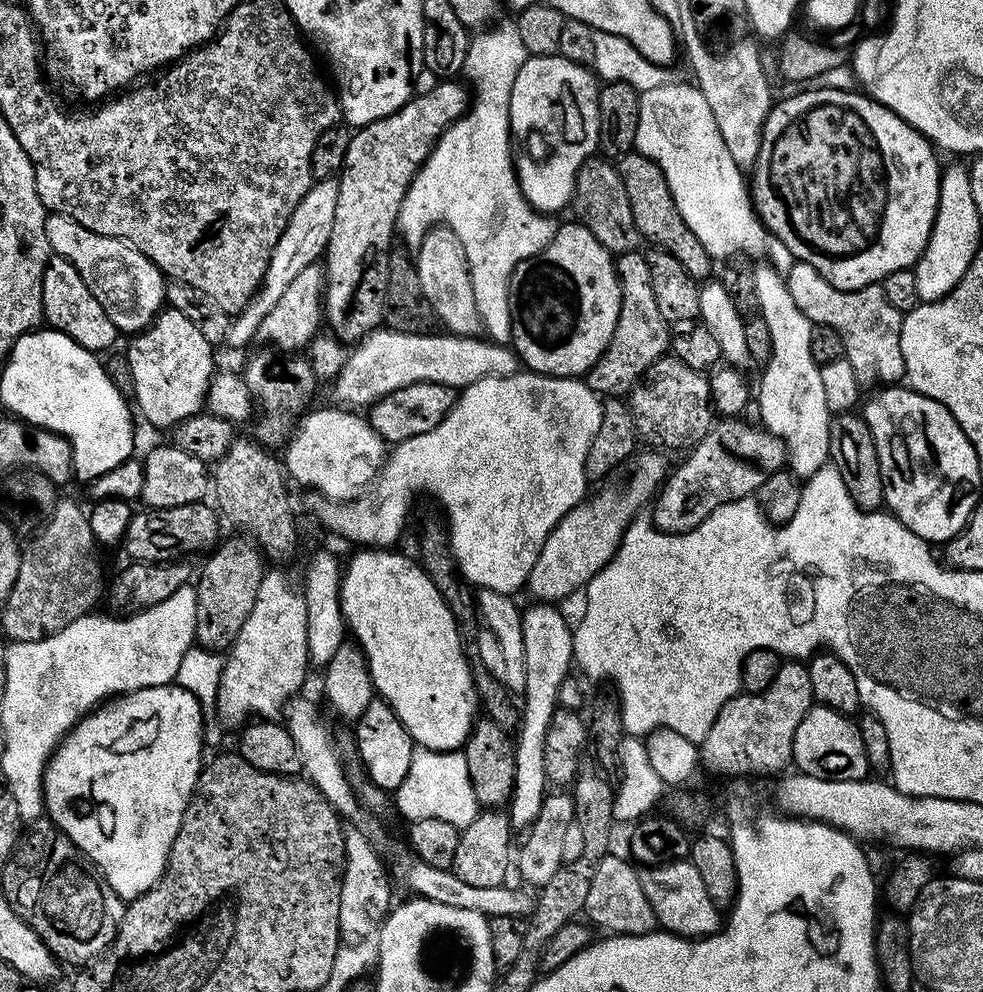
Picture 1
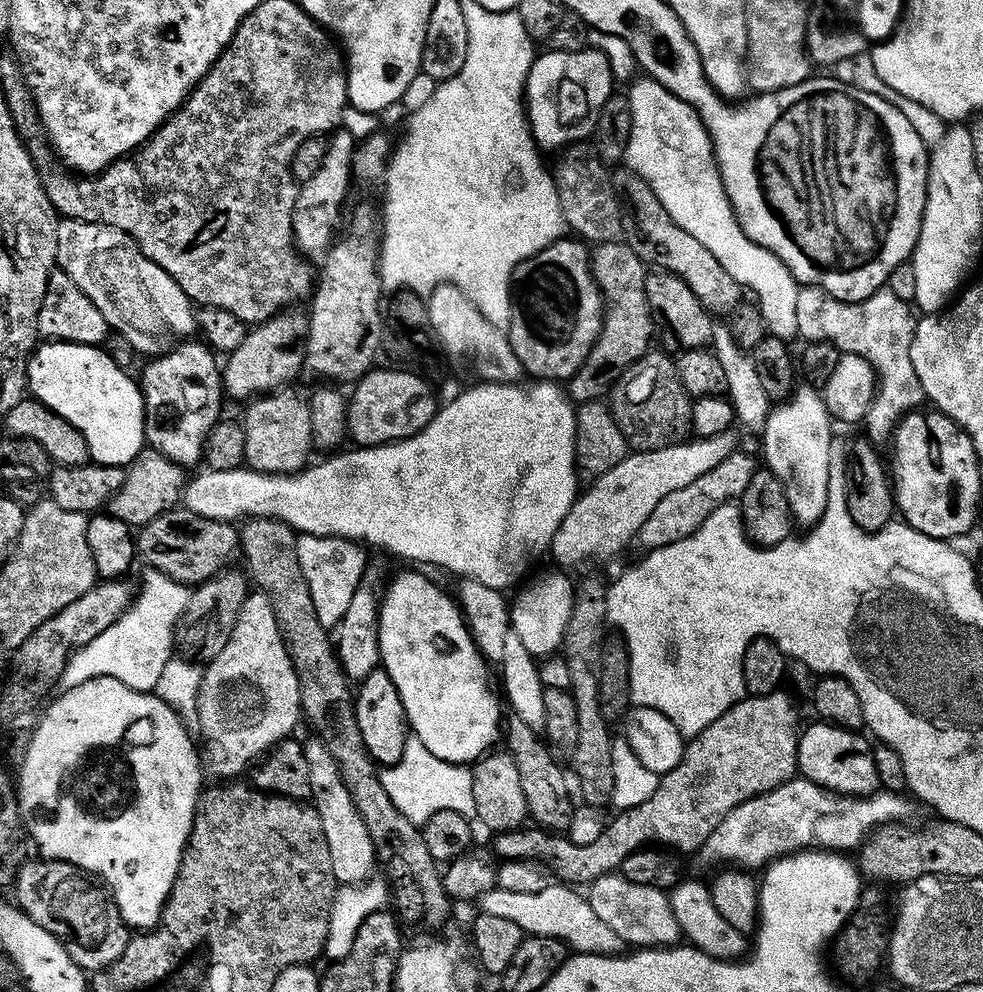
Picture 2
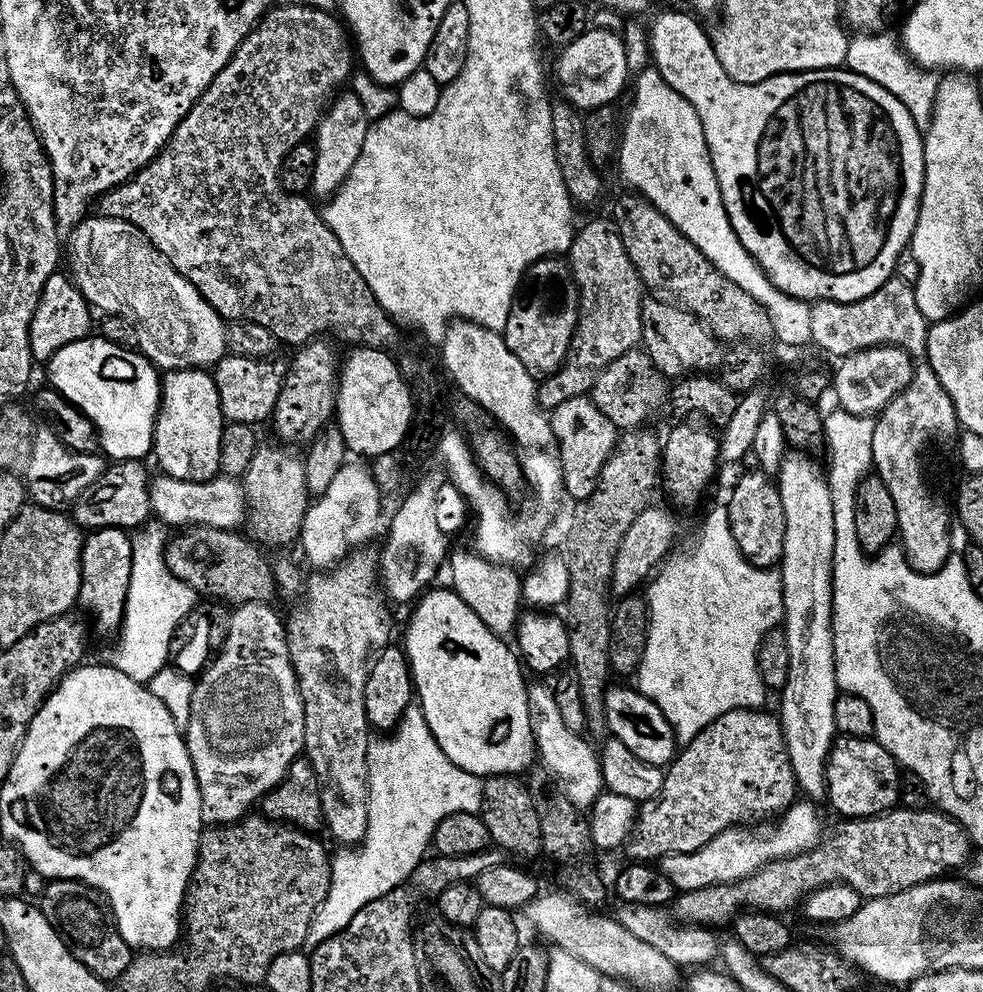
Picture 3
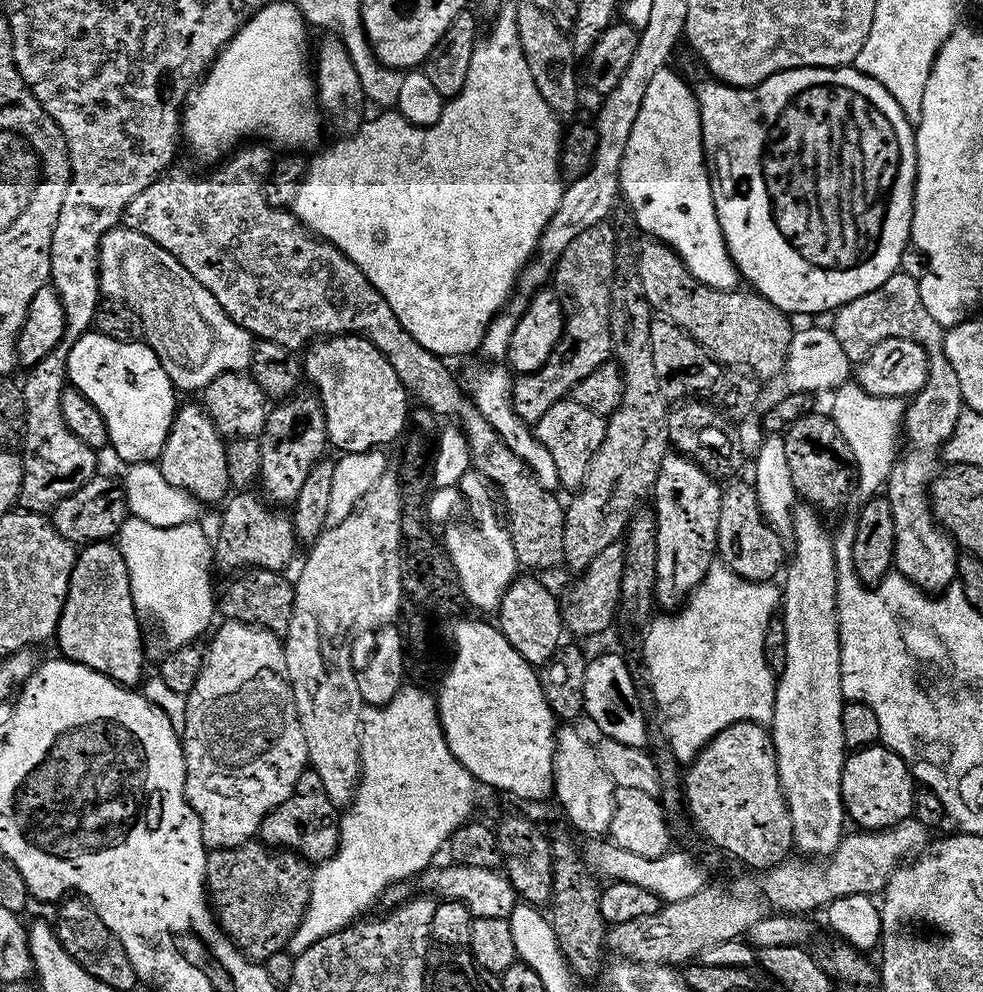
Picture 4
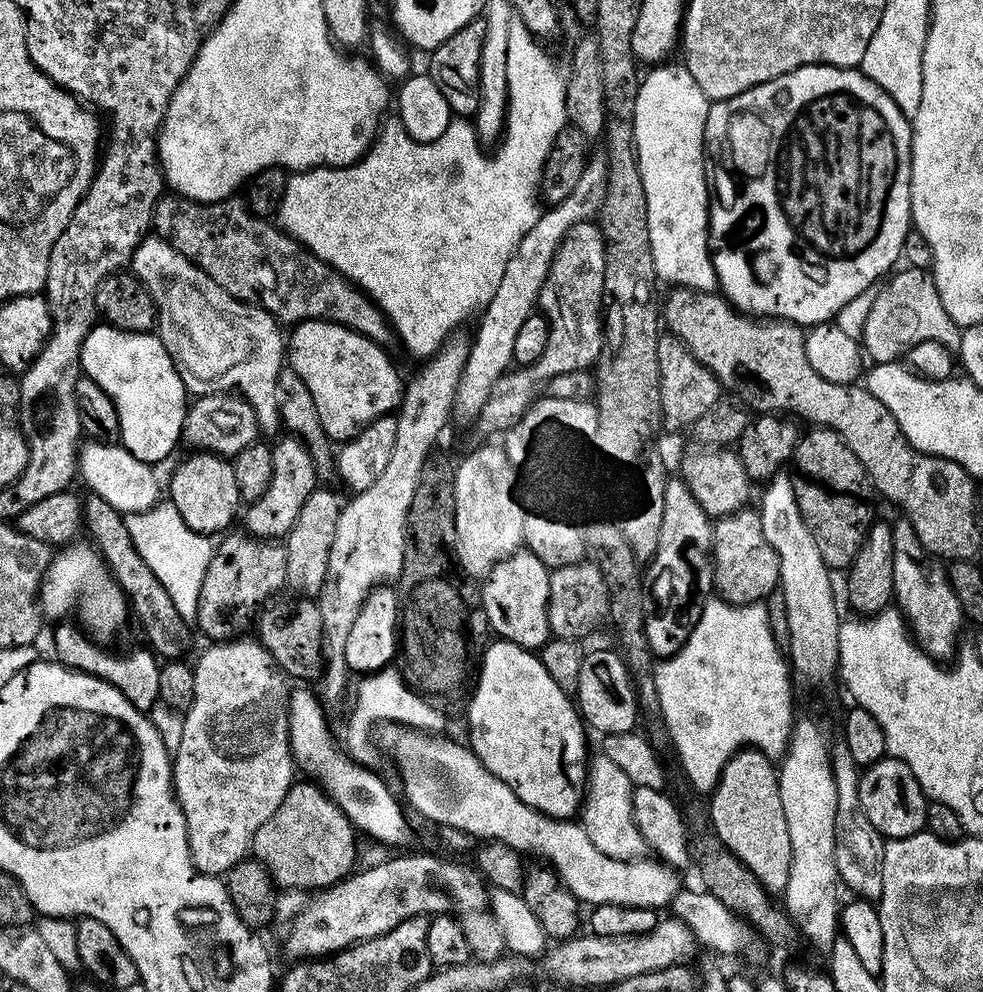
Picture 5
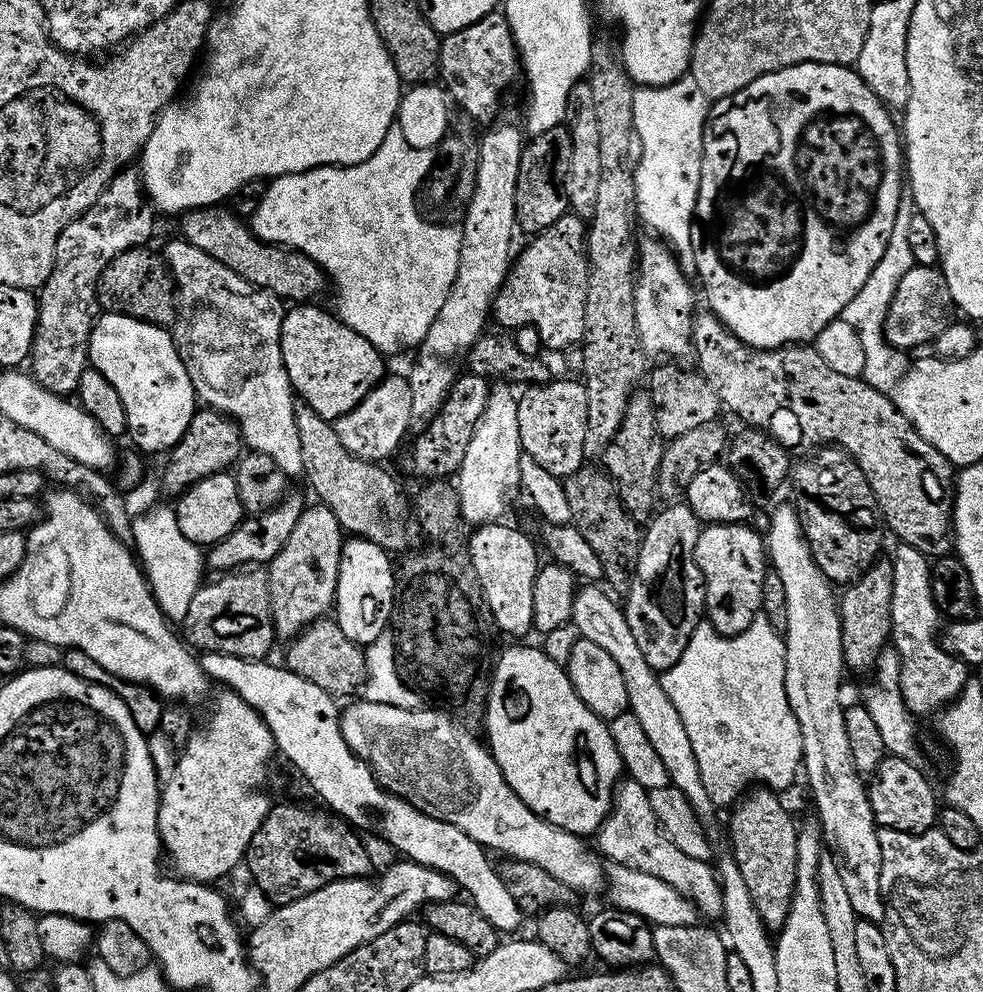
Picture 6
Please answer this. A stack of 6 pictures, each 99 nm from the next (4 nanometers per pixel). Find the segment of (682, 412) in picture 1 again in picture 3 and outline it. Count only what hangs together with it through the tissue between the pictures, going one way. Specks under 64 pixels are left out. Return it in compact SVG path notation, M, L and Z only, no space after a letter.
M639 347L626 350L622 358L614 358L610 366L606 366L598 374L591 390L594 406L614 422L618 430L640 430L651 416L660 412L660 407L665 407L670 396L670 384L666 377L656 369L648 353Z

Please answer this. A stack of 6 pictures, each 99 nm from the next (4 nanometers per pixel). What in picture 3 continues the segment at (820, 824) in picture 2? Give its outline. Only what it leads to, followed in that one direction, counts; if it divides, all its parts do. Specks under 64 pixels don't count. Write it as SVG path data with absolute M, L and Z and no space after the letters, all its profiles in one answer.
M807 798L797 799L786 811L781 812L771 822L756 822L751 826L733 826L722 830L706 846L702 846L693 852L671 852L669 856L661 856L658 861L658 867L666 878L680 892L689 892L698 890L706 886L715 884L732 884L736 880L749 876L757 872L763 864L769 864L771 860L781 860L787 856L796 856L799 852L805 852L815 847L822 839L820 833L820 812L815 803Z

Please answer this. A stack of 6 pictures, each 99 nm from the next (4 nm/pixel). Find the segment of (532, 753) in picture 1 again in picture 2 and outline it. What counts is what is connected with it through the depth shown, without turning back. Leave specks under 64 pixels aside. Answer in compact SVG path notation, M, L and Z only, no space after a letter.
M555 571L542 572L536 576L534 574L527 579L518 590L521 591L514 600L511 599L509 605L511 631L518 634L522 640L522 646L537 658L547 658L561 649L572 613L575 585L565 575L567 574L565 571Z

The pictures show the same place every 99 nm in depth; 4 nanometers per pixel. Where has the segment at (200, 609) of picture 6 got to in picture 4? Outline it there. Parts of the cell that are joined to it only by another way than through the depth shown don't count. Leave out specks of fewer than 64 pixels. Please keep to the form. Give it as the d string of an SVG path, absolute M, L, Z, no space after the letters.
M240 490L227 497L223 505L224 513L220 516L220 529L217 530L216 536L214 532L215 563L217 560L224 568L240 568L236 570L265 568L271 572L283 573L298 546L292 517L287 511L269 506L254 493L252 490Z

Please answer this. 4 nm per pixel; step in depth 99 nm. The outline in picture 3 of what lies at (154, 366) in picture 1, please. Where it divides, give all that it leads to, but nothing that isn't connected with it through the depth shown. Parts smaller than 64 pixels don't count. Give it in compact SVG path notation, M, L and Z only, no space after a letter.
M174 368L163 373L160 382L160 408L156 412L151 455L156 456L159 471L170 478L186 482L206 482L217 479L222 454L222 430L226 421L218 402L215 375L202 368Z

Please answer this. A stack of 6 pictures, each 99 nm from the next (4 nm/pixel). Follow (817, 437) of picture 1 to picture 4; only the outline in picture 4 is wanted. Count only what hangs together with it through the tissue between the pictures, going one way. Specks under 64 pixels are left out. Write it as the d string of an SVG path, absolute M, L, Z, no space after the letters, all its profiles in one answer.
M800 506L792 513L792 536L796 540L796 549L791 549L790 559L786 564L786 571L783 573L784 584L782 583L782 619L784 629L786 630L786 666L776 680L776 697L772 707L772 718L770 721L770 731L774 750L776 751L776 761L778 762L778 778L784 791L784 797L790 810L790 822L792 823L792 842L797 853L803 854L808 858L827 858L839 846L839 842L846 835L846 813L840 787L842 786L842 766L846 749L844 746L844 735L842 734L842 710L844 709L846 699L842 690L840 681L840 636L839 622L836 614L836 550L833 537L828 537L828 532L824 529L824 524L820 521L821 513L811 506Z

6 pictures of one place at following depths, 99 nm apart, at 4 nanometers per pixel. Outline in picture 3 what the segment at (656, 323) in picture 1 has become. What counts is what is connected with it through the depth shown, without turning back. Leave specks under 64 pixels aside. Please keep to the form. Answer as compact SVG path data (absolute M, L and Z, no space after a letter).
M611 218L592 220L589 224L579 225L573 235L566 259L572 270L572 280L580 293L580 313L566 358L554 374L543 377L536 390L536 401L545 410L557 408L561 402L591 393L598 374L614 358L622 358L626 350L641 343L640 301L642 285L634 262L622 246L622 238Z

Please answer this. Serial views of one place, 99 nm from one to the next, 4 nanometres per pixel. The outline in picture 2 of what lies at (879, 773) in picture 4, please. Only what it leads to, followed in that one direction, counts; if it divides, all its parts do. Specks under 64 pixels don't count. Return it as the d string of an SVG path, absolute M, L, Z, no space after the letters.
M815 723L809 728L807 725L800 733L796 755L799 775L818 786L829 788L831 792L839 792L842 796L868 796L877 791L880 779L878 770L874 768L869 737L850 728L840 728L837 724Z

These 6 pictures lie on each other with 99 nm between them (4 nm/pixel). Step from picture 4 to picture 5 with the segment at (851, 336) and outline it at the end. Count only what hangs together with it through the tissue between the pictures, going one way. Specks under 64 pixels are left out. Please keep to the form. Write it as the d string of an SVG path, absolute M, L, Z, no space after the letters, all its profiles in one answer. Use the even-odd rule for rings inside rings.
M908 266L905 269L905 272L889 275L879 285L880 293L877 291L873 295L870 312L866 314L863 335L876 336L876 364L899 361L903 352L904 355L911 353L912 348L922 342L938 342L950 350L960 342L962 330L952 321L950 314L946 314L946 306L942 306L942 300L938 298L931 275L922 268ZM903 518L892 524L894 538L894 604L904 613L909 629L920 648L933 658L955 657L958 652L956 639L960 636L960 624L965 623L964 612L958 602L958 594L948 581L945 565L931 556L914 534L914 526Z

